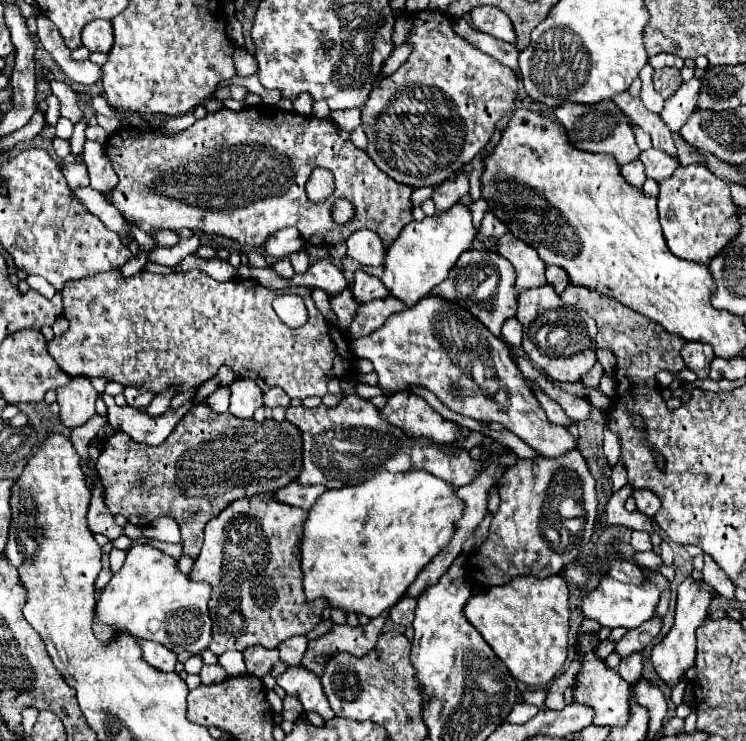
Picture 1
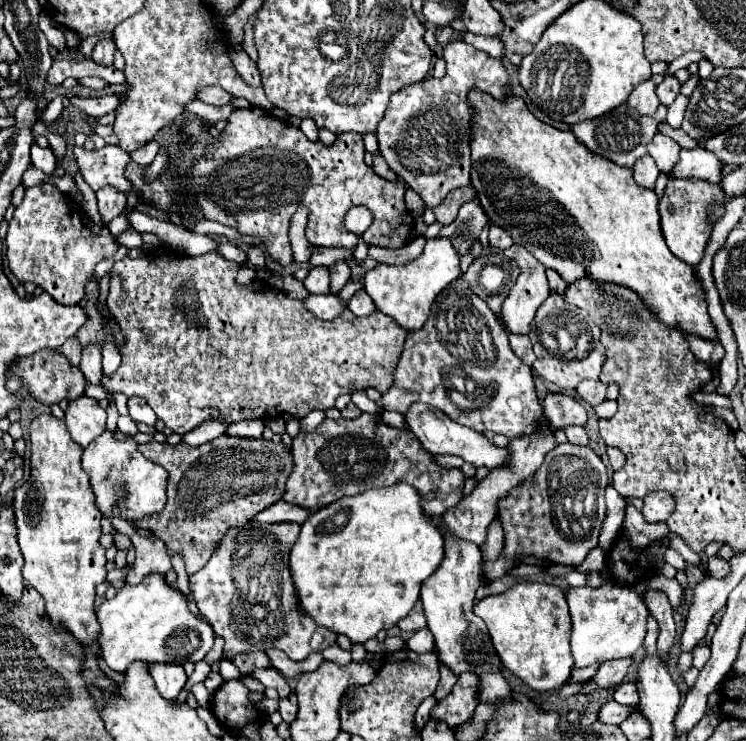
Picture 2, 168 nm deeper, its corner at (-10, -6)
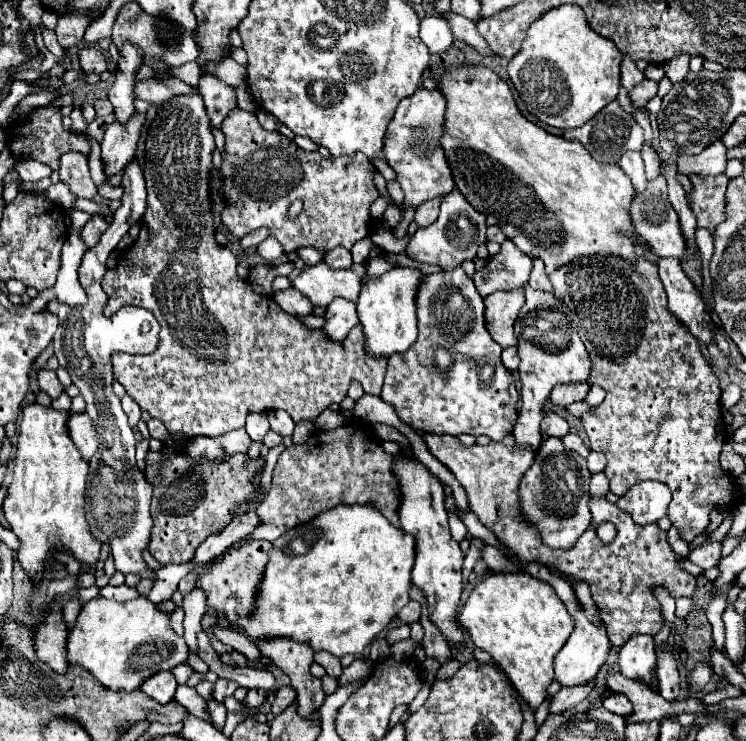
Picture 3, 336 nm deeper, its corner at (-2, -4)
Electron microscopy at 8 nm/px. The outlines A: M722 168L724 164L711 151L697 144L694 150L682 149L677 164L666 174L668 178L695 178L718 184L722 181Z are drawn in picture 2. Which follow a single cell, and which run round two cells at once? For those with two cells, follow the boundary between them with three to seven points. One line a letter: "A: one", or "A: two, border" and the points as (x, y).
A: one

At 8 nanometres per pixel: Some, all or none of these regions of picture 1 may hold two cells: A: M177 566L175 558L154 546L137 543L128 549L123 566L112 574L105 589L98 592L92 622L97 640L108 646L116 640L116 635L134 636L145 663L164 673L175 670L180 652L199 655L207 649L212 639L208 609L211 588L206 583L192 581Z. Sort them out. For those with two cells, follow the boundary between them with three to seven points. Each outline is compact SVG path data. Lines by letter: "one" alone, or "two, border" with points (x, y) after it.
A: two, border (138, 639), (149, 639), (158, 642), (176, 654)

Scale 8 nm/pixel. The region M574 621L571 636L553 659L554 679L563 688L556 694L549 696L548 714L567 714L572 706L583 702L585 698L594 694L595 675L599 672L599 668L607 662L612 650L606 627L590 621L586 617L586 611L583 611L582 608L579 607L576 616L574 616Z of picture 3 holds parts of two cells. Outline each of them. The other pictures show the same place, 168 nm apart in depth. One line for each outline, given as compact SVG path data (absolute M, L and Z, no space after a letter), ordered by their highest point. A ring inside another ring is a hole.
M579 607L576 616L574 616L574 629L565 642L563 648L553 659L554 679L563 687L572 687L578 685L587 685L594 681L595 675L599 668L607 662L610 651L612 650L611 642L608 638L606 627L594 624L588 617L586 611Z
M595 680L587 683L587 685L561 688L556 694L549 696L548 714L567 714L572 706L583 702L585 698L594 694L594 685Z

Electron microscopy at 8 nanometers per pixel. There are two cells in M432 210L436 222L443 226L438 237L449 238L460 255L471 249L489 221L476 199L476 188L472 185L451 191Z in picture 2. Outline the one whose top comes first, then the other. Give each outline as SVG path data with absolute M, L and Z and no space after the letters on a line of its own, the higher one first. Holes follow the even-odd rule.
M472 185L451 191L444 198L443 202L439 203L439 206L432 209L436 222L443 227L448 226L457 218L461 205L473 200L476 200L476 188Z
M478 199L466 202L461 205L454 222L443 227L438 237L449 238L459 254L463 255L471 249L488 221Z

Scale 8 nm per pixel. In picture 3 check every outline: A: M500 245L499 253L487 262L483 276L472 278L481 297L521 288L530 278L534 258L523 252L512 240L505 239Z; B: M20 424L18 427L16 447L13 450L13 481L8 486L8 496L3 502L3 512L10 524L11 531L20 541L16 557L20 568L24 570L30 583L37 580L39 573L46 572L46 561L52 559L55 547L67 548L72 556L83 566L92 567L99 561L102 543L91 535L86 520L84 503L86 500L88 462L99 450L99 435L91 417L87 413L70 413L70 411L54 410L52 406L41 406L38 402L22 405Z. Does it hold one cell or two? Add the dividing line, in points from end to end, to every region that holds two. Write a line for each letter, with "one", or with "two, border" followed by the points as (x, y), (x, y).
A: one
B: two, border (70, 413), (67, 417), (67, 431), (79, 454), (87, 462)

